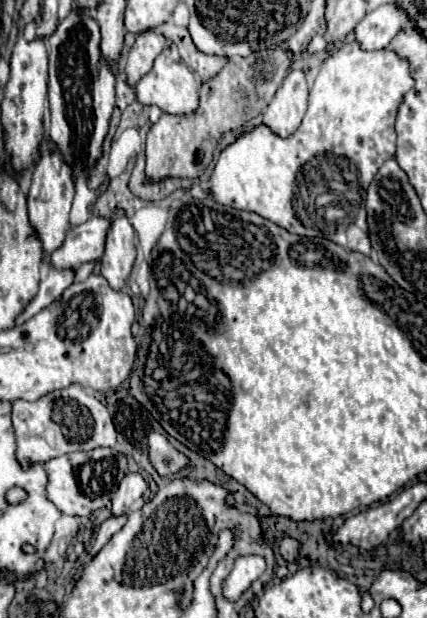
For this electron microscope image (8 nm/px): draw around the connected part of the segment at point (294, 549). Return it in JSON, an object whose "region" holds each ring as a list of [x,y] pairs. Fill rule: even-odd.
{"region":[[[283,535],[281,543],[279,543],[279,551],[281,551],[281,555],[291,563],[291,561],[295,561],[295,557],[299,555],[299,543],[297,543],[295,539]]]}

